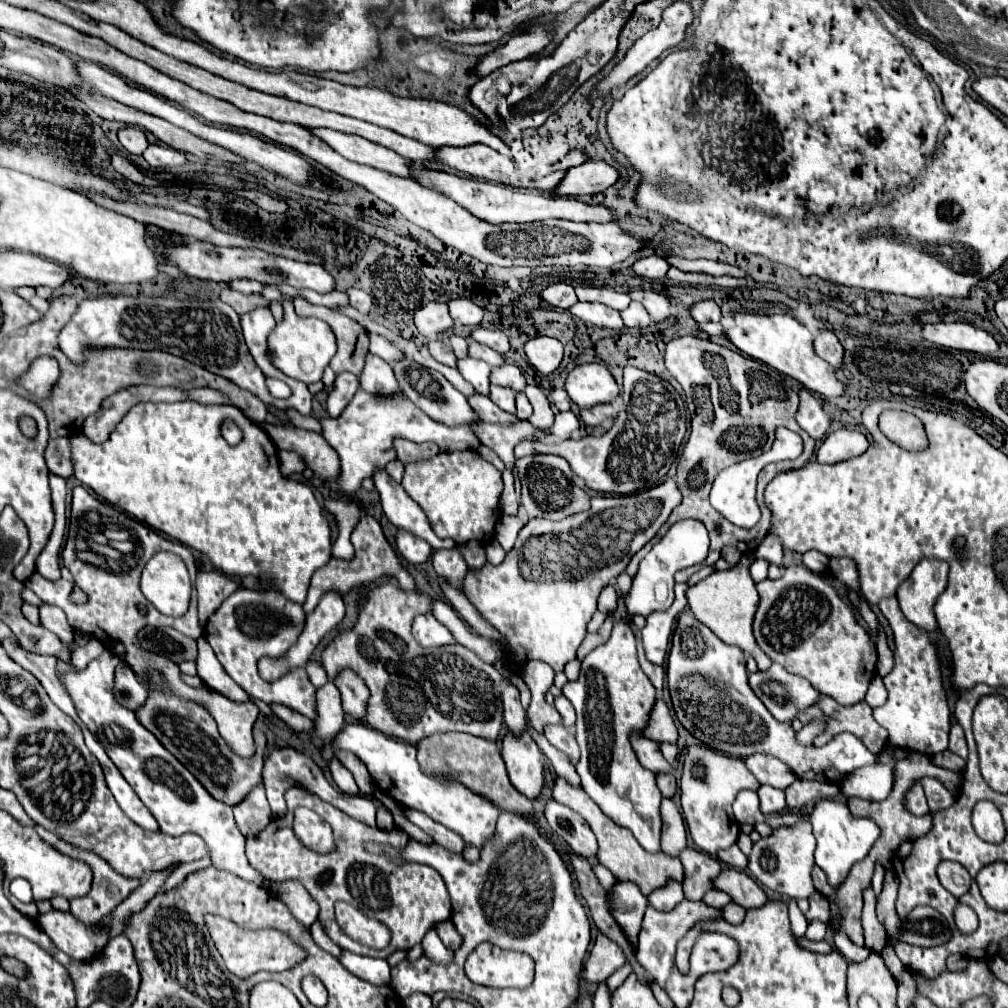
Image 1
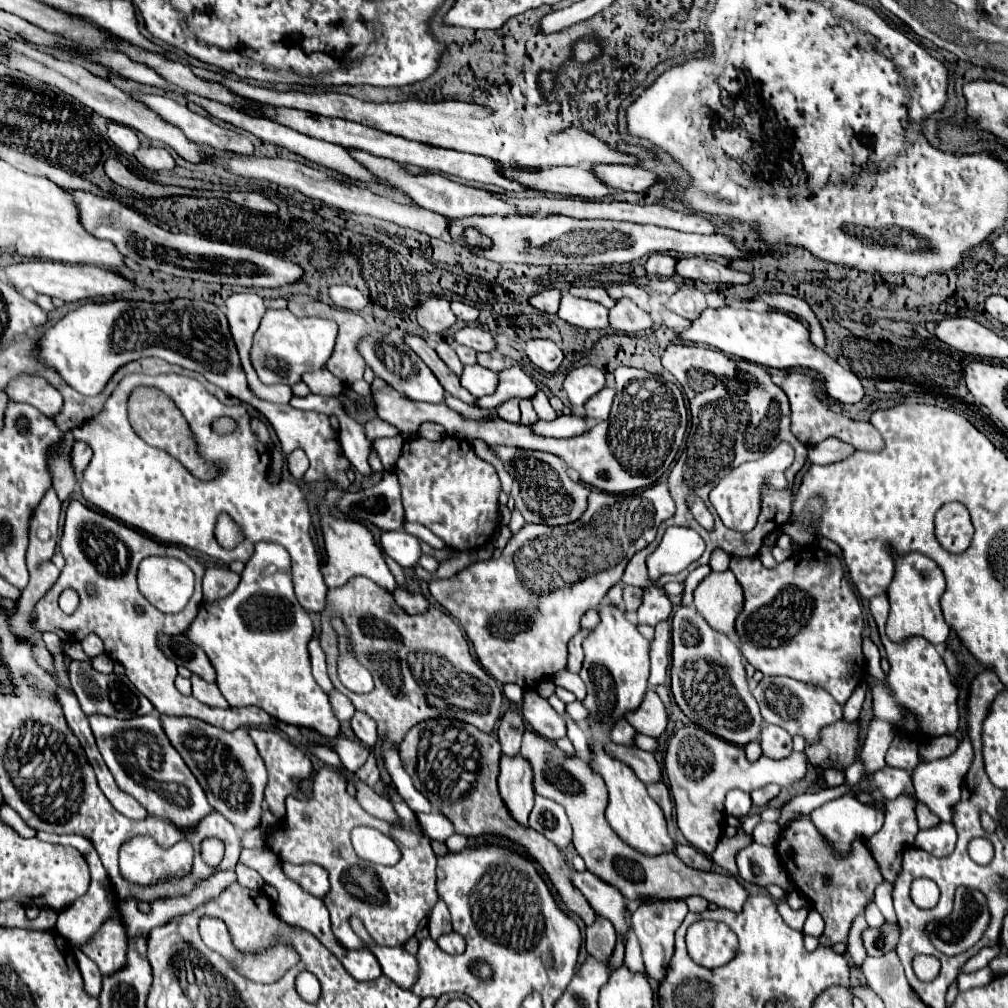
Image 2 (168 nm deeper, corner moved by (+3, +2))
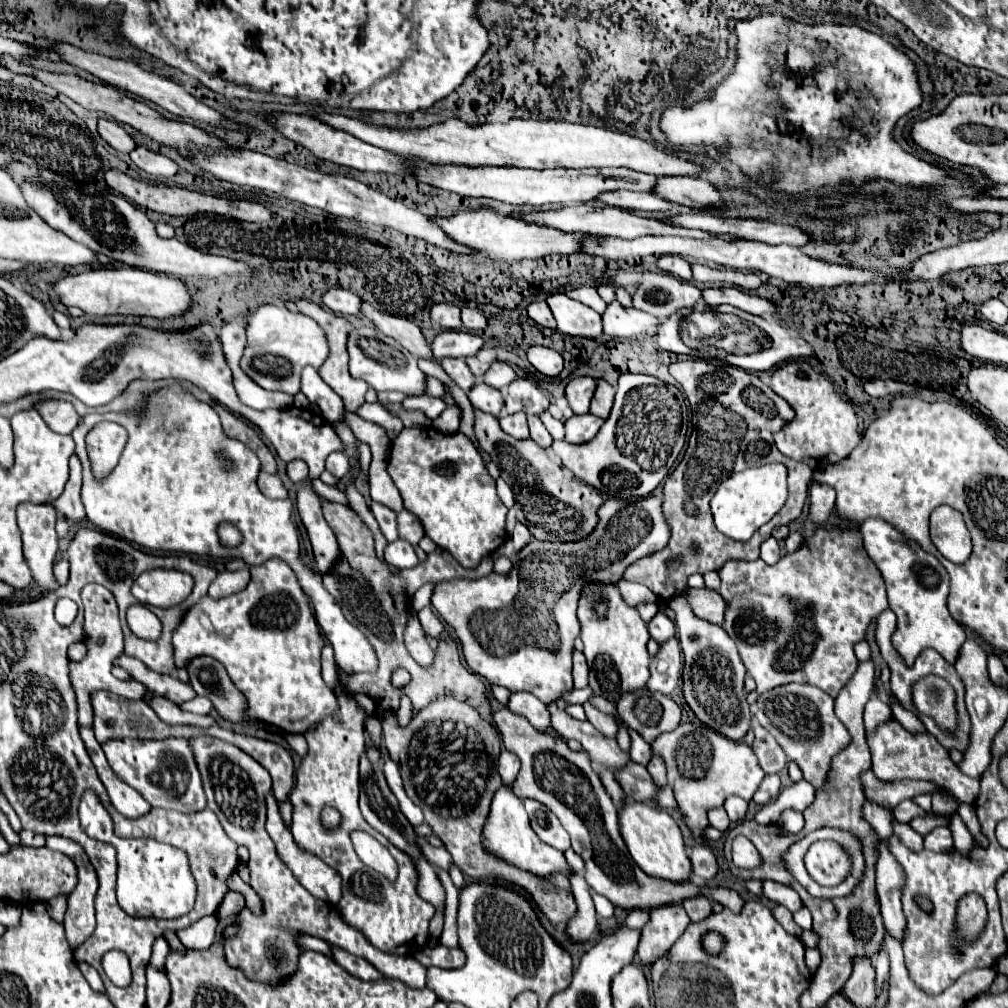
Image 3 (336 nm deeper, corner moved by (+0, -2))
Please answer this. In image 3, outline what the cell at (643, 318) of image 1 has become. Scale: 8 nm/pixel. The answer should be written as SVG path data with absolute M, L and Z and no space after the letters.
M612 301L602 313L602 323L604 323L604 335L624 339L624 337L636 337L654 331L658 319L632 307L626 309L618 301Z

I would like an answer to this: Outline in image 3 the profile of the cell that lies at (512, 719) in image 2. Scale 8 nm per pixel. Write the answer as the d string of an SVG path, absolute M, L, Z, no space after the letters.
M504 749L504 751L500 753L500 757L498 757L498 773L500 773L502 783L504 783L506 787L510 787L510 785L514 783L516 775L518 775L518 769L520 769L518 759L516 759L514 755L510 755L510 753L506 753L506 749Z

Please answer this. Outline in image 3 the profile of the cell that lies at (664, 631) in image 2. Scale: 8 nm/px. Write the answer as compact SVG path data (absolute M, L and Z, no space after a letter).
M670 639L666 641L666 645L658 649L656 657L650 661L650 679L646 687L650 691L660 691L664 695L670 695L680 685L682 669L684 661L680 643L678 639Z

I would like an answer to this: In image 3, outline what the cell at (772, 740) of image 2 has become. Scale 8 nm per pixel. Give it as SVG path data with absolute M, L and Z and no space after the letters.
M756 727L754 729L754 743L750 745L750 749L754 751L754 755L758 757L758 765L762 767L762 771L766 775L770 773L780 773L782 767L786 765L786 755L782 751L782 747L774 741L774 737L764 729L764 727Z

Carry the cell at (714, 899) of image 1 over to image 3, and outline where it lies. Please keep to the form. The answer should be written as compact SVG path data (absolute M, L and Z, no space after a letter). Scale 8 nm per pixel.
M706 897L686 899L686 901L682 903L682 907L686 909L686 913L688 913L688 917L690 917L692 923L702 921L702 919L706 919L706 917L712 915L712 905L710 905L710 901L708 901Z

